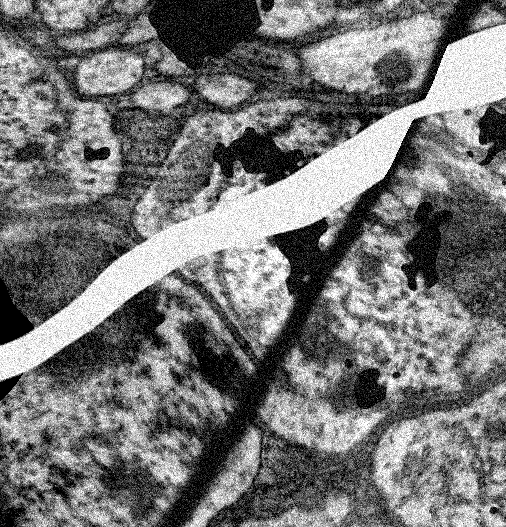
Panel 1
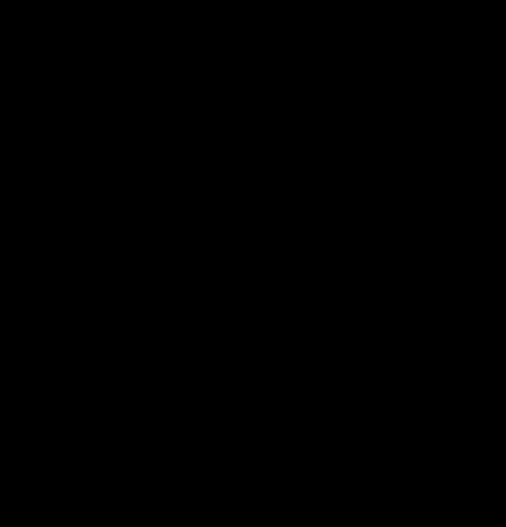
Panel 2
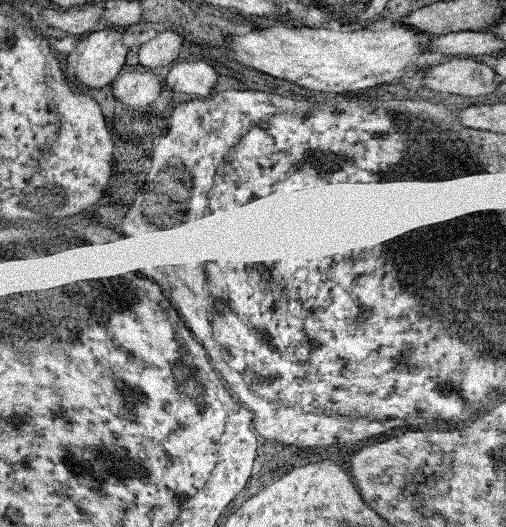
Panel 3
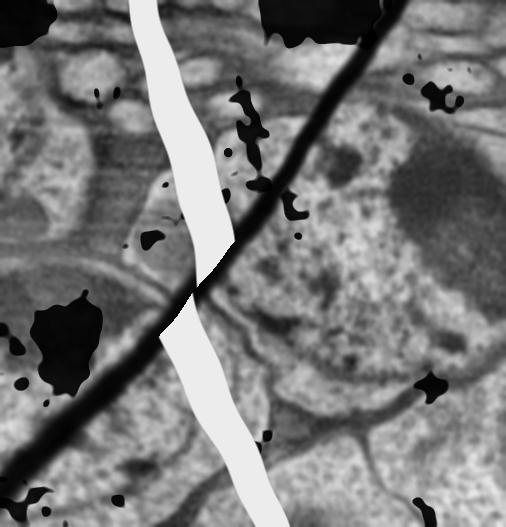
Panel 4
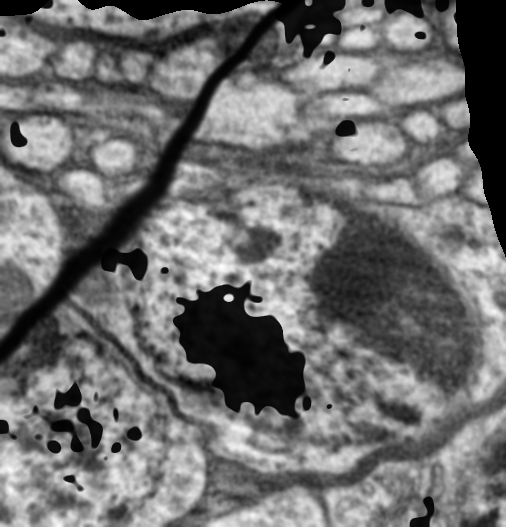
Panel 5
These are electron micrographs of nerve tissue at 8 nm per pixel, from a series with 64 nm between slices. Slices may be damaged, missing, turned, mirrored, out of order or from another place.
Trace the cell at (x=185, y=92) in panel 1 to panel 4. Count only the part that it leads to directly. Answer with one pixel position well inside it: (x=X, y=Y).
(x=136, y=116)

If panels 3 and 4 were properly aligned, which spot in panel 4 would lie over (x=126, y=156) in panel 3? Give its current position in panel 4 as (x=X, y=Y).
(x=116, y=181)

